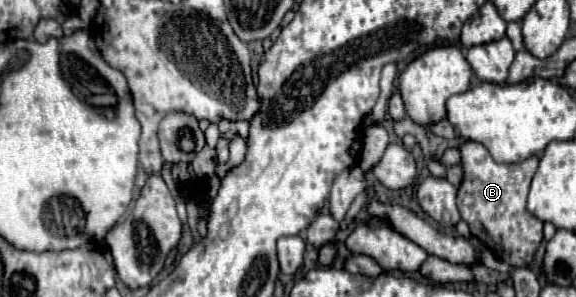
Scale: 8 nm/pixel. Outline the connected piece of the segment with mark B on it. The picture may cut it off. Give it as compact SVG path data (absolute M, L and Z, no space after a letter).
M466 141L460 147L464 179L458 189L458 211L468 223L470 233L488 247L496 259L528 267L542 243L542 221L526 209L530 181L538 169L538 157L532 155L520 163L496 163L482 143Z

